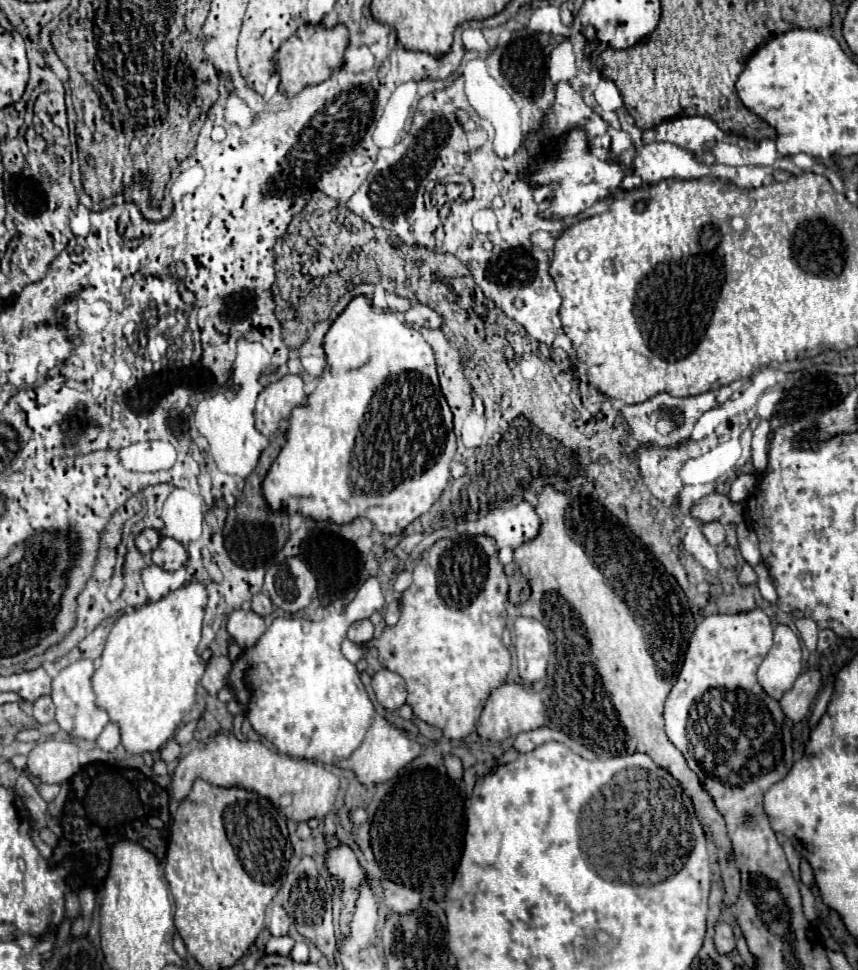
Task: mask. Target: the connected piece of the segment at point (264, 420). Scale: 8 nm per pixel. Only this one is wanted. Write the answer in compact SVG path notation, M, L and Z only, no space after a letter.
M286 375L258 395L256 403L256 429L266 437L276 433L278 423L290 415L290 411L304 401L304 383L298 375Z

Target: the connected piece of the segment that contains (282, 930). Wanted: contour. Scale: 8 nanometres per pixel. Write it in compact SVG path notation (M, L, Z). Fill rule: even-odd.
M272 905L270 907L270 913L268 913L268 929L274 937L280 937L280 935L286 935L288 933L288 927L290 927L290 917L288 913L284 911L282 905Z

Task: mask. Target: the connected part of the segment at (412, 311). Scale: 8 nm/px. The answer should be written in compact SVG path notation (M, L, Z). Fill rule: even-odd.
M416 303L412 305L406 313L404 313L406 323L414 325L414 327L428 327L428 329L438 329L442 327L442 317L428 305L424 303Z

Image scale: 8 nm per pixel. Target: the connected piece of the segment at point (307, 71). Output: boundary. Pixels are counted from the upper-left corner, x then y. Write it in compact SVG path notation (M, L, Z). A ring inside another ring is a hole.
M302 25L284 45L278 49L276 67L280 69L280 85L288 97L302 91L306 85L316 85L326 81L334 69L342 65L344 51L348 47L348 29L344 25L336 25L326 29L322 25Z

